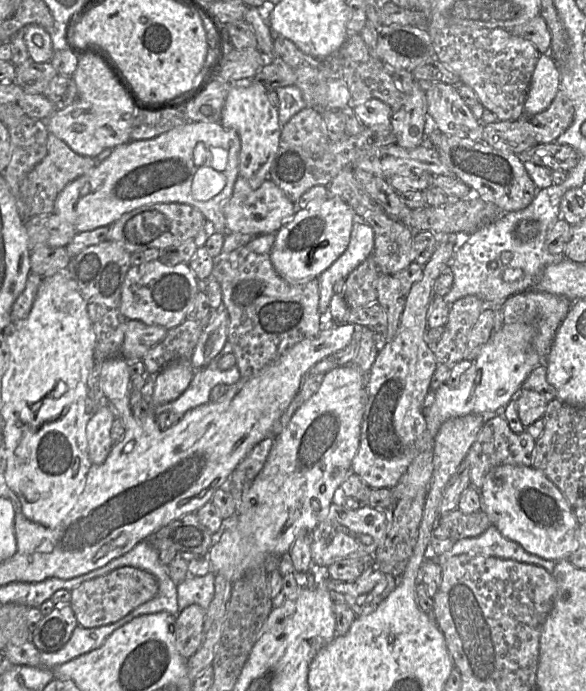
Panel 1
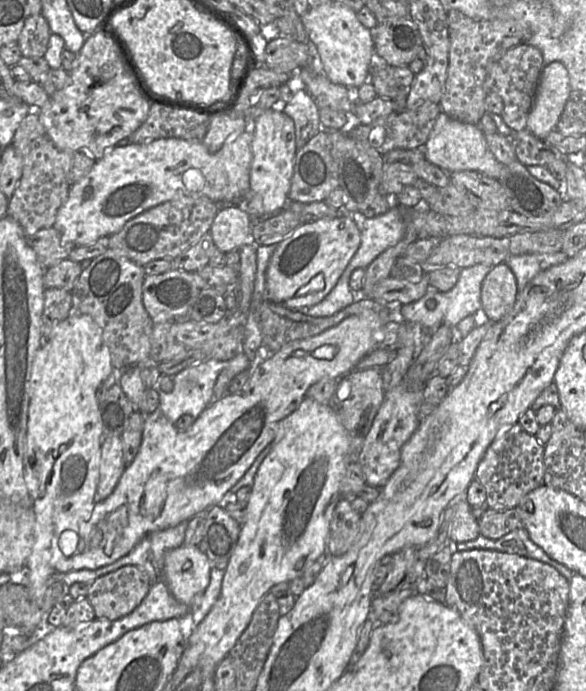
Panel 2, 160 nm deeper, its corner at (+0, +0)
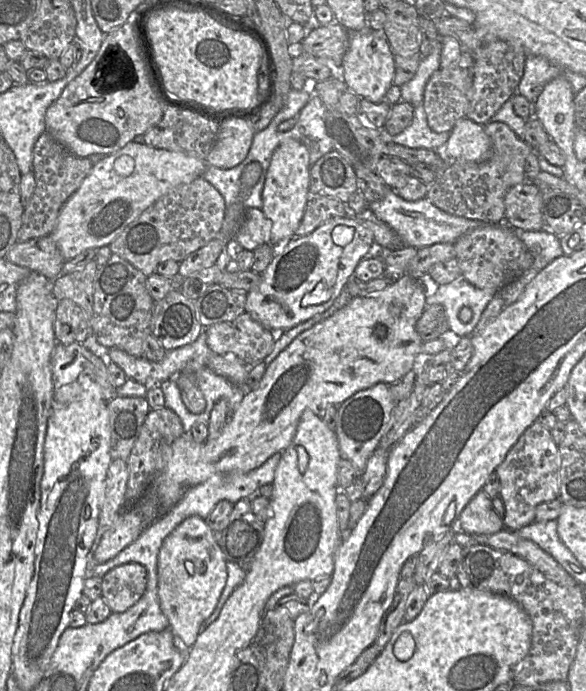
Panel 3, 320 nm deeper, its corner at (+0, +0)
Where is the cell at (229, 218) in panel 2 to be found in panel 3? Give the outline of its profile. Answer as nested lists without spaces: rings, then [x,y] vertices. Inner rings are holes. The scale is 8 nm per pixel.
[[[247,208],[234,239],[244,250],[254,251],[271,239],[272,223],[259,208]]]

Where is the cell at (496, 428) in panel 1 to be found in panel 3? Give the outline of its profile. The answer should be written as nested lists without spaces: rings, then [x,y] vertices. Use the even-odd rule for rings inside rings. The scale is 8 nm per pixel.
[[[535,422],[529,426],[509,450],[495,472],[501,483],[499,497],[505,506],[504,529],[518,530],[535,522],[536,507],[556,500],[560,495],[559,471],[561,466],[558,445],[551,432]]]

